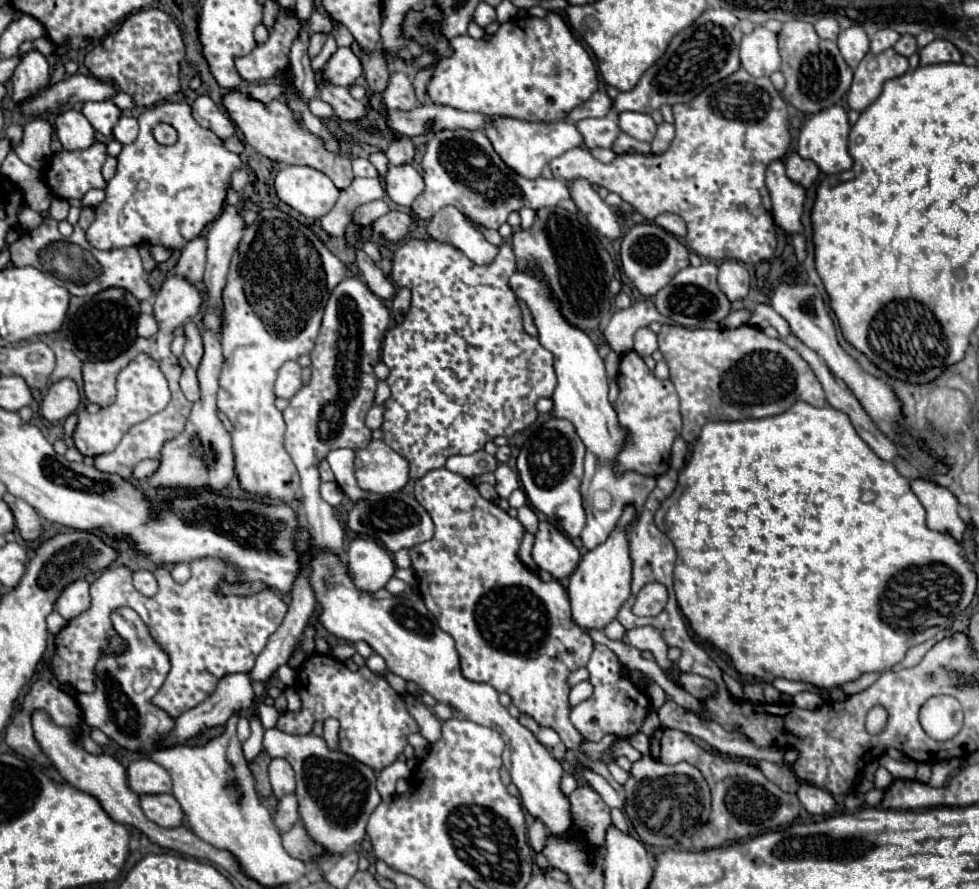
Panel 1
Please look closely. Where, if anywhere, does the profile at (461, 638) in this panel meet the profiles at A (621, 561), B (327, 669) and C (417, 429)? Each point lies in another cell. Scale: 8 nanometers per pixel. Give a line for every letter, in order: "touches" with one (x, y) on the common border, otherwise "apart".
A: touches (571, 613)
B: apart
C: touches (428, 472)

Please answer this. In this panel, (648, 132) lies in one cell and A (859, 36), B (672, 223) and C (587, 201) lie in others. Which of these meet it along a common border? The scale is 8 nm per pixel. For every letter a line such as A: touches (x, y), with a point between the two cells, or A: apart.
A: apart
B: apart
C: apart

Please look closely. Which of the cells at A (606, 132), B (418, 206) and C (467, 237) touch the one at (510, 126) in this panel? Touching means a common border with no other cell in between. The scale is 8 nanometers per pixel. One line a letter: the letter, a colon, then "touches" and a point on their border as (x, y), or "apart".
A: touches (581, 133)
B: touches (504, 162)
C: apart

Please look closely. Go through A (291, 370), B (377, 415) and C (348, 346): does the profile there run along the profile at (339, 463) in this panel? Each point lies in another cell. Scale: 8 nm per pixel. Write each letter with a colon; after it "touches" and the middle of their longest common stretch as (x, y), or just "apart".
A: apart
B: apart
C: touches (339, 448)

